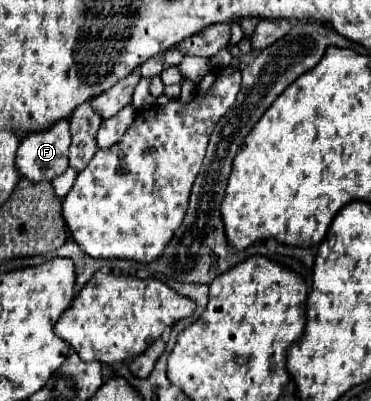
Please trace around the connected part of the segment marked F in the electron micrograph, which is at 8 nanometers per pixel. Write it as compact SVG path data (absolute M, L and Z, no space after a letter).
M60 119L50 129L28 133L18 147L16 167L30 181L52 181L68 169L68 149L72 145L70 121Z

